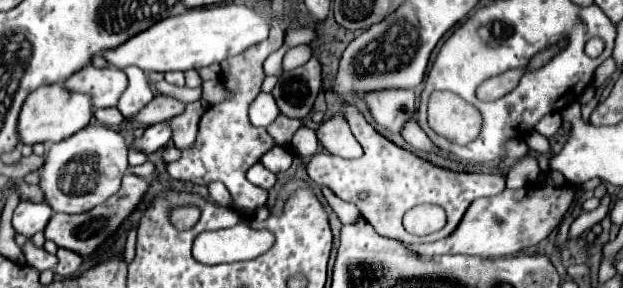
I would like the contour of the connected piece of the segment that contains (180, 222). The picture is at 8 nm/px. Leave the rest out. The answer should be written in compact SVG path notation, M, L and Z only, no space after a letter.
M183 205L183 209L181 207L171 209L169 219L173 221L177 229L185 231L185 229L191 229L199 221L199 209L195 205Z

